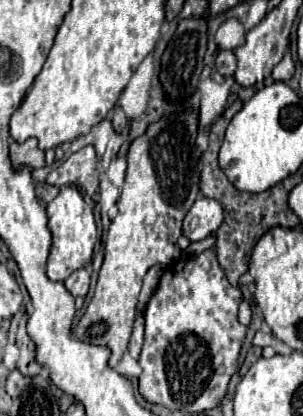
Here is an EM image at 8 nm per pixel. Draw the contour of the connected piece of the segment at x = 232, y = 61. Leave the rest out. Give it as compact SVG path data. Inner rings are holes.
M220 51L216 55L216 69L222 77L232 77L236 71L236 55L234 51Z

